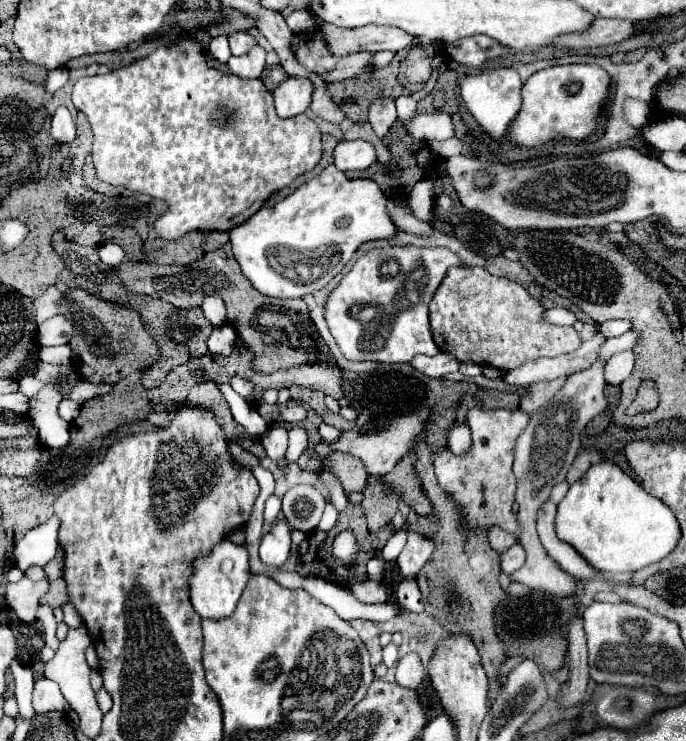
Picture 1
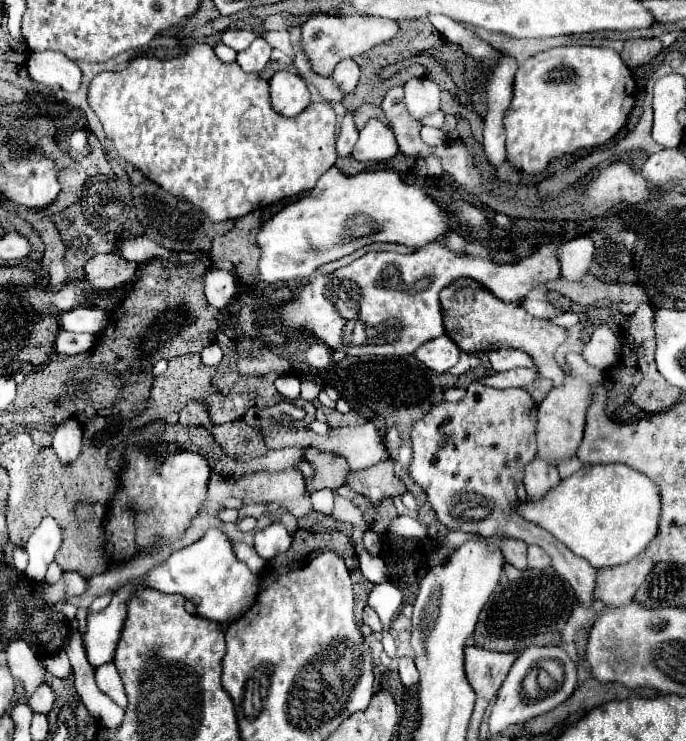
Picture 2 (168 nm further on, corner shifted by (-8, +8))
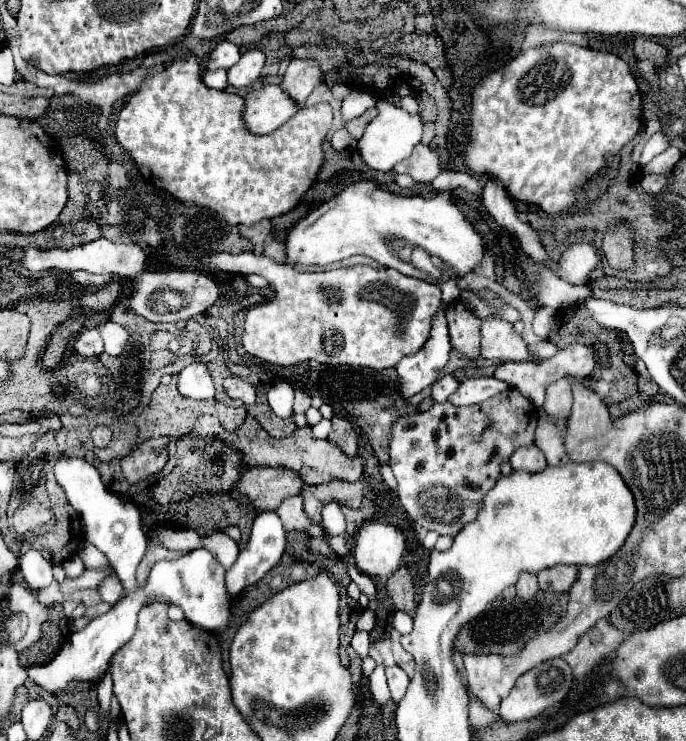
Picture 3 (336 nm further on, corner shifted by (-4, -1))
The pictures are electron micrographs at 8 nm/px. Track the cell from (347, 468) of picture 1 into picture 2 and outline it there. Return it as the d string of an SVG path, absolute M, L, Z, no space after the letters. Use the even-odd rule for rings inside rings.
M304 448L304 460L308 460L314 466L314 480L306 484L306 494L312 494L322 488L338 490L344 484L346 472L350 472L346 460L328 452L320 452L316 448Z

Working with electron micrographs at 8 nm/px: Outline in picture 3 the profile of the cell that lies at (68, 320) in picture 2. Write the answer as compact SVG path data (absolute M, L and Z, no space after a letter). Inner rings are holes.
M104 321L100 325L96 325L96 329L102 335L104 341L104 351L108 355L120 355L128 343L128 333L124 327L112 323L112 321Z

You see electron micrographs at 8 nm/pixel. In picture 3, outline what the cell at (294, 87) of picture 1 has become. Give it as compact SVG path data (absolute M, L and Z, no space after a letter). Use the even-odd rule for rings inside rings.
M266 85L260 87L246 97L246 125L252 133L266 135L282 127L298 113L296 101L280 87L280 85Z

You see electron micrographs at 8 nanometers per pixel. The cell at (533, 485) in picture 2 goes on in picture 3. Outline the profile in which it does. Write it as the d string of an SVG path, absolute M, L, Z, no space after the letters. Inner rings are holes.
M522 447L510 457L510 465L514 471L526 471L526 473L542 473L548 465L544 459L544 453L536 447Z

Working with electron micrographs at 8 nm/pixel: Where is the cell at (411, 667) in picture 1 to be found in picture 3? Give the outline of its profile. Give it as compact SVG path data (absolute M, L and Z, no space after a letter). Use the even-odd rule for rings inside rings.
M396 665L386 669L386 677L388 677L388 687L390 687L390 693L392 693L392 699L398 703L404 697L410 679L408 679L406 671L402 667L396 667Z

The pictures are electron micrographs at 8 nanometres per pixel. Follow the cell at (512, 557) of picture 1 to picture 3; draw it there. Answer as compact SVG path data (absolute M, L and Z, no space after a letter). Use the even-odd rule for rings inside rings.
M554 565L550 569L542 569L536 577L538 577L540 589L564 593L570 589L574 579L578 577L578 567L576 565Z

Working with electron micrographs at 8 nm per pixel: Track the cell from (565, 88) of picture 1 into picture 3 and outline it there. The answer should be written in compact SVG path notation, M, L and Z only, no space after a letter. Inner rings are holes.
M554 43L554 45L528 49L526 53L512 59L504 69L488 73L482 79L482 83L478 85L478 89L474 89L474 93L472 93L470 145L468 145L468 153L466 153L466 163L476 173L496 175L504 183L504 187L506 187L506 191L512 199L518 199L518 201L524 201L524 203L534 203L534 205L542 207L546 213L556 215L556 213L562 213L570 205L576 203L574 191L580 189L596 171L600 171L604 167L606 155L618 153L628 141L634 139L634 135L640 129L640 117L642 117L642 101L640 101L640 91L638 91L638 85L636 85L636 77L630 71L628 63L624 63L616 55L586 49L586 47L578 47L578 45L570 45L570 43Z

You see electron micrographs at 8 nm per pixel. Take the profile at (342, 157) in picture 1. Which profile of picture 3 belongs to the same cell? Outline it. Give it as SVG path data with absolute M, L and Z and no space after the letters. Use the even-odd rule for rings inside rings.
M382 99L376 103L376 109L378 109L378 115L376 115L374 121L370 121L366 125L364 135L358 141L356 151L360 153L362 161L370 169L376 169L376 171L392 171L392 167L396 163L400 163L402 159L406 159L412 153L414 145L420 143L420 139L422 139L422 121L420 121L420 117L410 115L404 109L398 109L398 107L382 101Z

